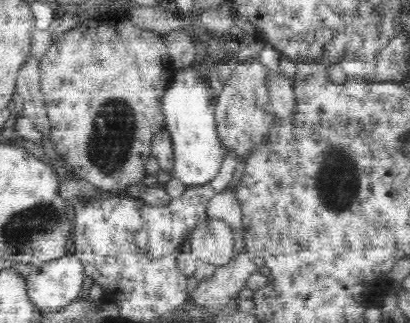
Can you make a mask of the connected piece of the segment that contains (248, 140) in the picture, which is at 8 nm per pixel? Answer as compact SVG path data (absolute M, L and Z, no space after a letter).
M245 56L245 61L237 61L232 65L230 80L223 85L221 93L215 97L214 118L220 143L222 147L225 147L225 145L234 147L236 152L241 155L241 159L244 159L244 156L253 149L253 145L259 143L265 137L265 133L269 131L271 112L268 110L269 101L267 97L267 84L265 84L265 69L266 67L261 64L259 57L248 59L248 56Z

